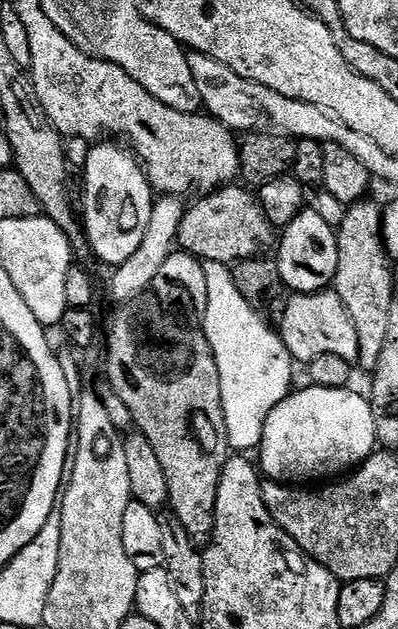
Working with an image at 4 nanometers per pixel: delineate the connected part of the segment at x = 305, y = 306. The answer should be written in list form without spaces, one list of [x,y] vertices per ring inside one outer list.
[[[299,292],[289,298],[291,300],[282,312],[280,335],[295,361],[309,362],[320,358],[320,354],[336,354],[336,358],[357,361],[356,326],[352,326],[352,318],[348,318],[348,310],[337,292]]]

